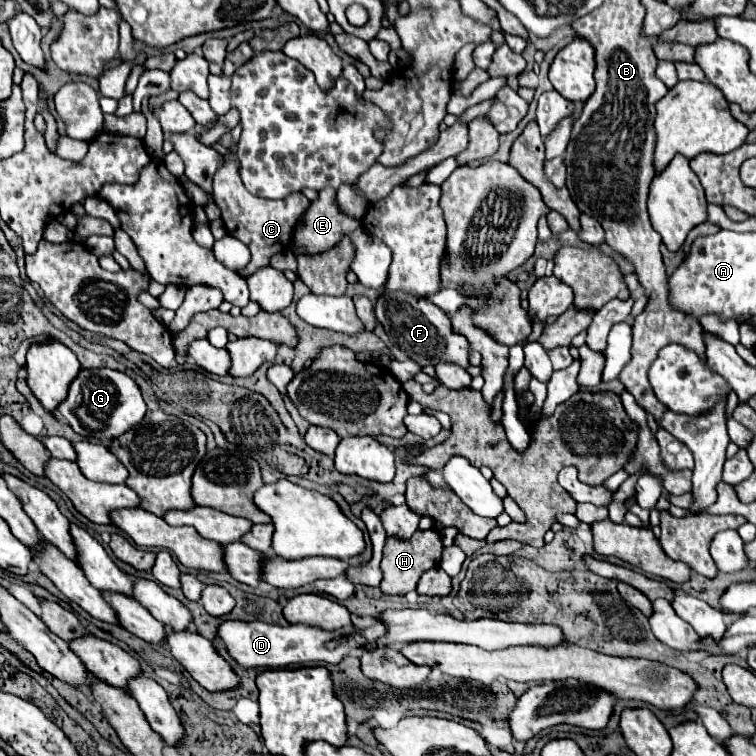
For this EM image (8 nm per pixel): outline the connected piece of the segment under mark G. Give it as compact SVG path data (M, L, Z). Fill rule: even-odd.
M109 367L81 369L69 385L65 401L61 401L61 405L57 407L57 415L63 417L75 433L83 435L89 441L107 441L119 437L133 425L137 425L145 417L145 411L147 405L137 383L129 375Z

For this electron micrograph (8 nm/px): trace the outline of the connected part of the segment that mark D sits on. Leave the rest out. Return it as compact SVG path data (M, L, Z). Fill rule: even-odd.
M225 621L219 627L219 639L227 645L229 653L235 657L235 661L243 667L261 667L261 669L279 669L279 667L287 667L287 665L301 665L301 663L317 663L317 661L325 661L325 663L341 663L343 657L347 657L353 649L361 649L367 643L375 643L377 637L381 637L385 633L385 627L381 623L371 625L363 631L363 635L359 633L359 627L351 625L345 629L335 629L335 631L325 631L321 627L309 627L309 625L271 625L271 623L263 623L263 621L251 621L251 623L243 623L243 621ZM335 641L337 645L333 649L327 647L327 643Z

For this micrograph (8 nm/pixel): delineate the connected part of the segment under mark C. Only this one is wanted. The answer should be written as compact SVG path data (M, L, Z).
M237 161L237 175L227 165L217 169L217 173L213 177L213 195L215 195L215 203L221 207L227 233L231 237L239 239L241 243L245 243L251 251L251 261L247 263L247 267L237 271L245 279L249 275L253 275L255 269L267 267L273 255L289 249L289 243L293 241L293 227L295 227L299 215L309 207L309 199L303 193L293 193L293 195L289 195L285 199L277 199L277 201L251 195L243 187L241 175L239 175L239 161Z

